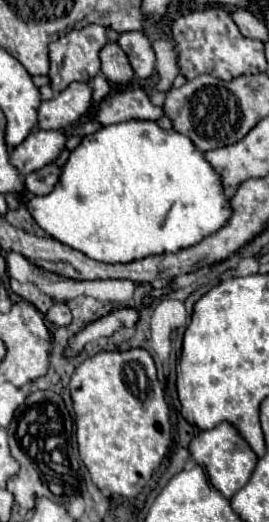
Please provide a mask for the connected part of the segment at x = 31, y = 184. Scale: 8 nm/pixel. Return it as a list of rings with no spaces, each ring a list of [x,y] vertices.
[[[48,164],[48,166],[44,166],[44,168],[40,168],[40,170],[32,172],[32,174],[28,174],[24,178],[24,186],[34,196],[46,196],[56,186],[58,176],[60,176],[60,168],[56,164]]]

